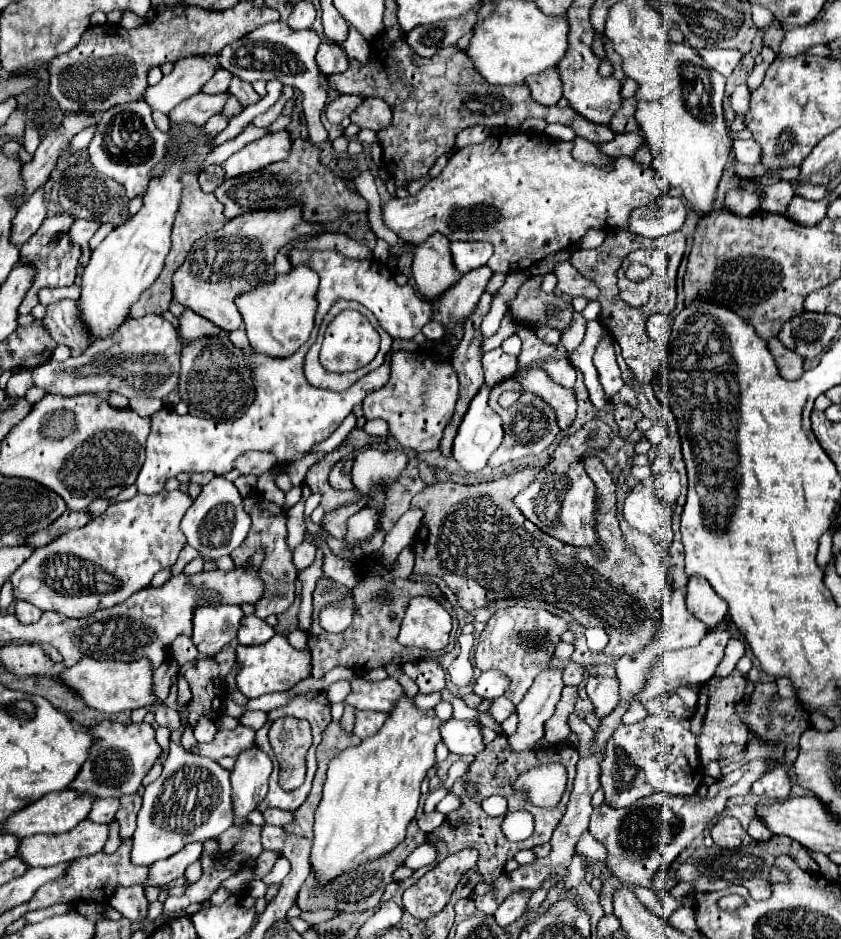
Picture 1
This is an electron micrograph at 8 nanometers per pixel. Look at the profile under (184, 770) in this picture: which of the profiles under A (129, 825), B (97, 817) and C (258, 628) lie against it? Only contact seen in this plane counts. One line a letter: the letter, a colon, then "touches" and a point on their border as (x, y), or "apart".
A: touches (137, 816)
B: apart
C: apart

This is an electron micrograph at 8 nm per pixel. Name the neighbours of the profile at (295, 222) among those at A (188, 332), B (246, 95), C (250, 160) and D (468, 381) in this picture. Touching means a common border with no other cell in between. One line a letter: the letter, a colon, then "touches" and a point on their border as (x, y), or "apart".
A: touches (205, 318)
B: apart
C: apart
D: apart

